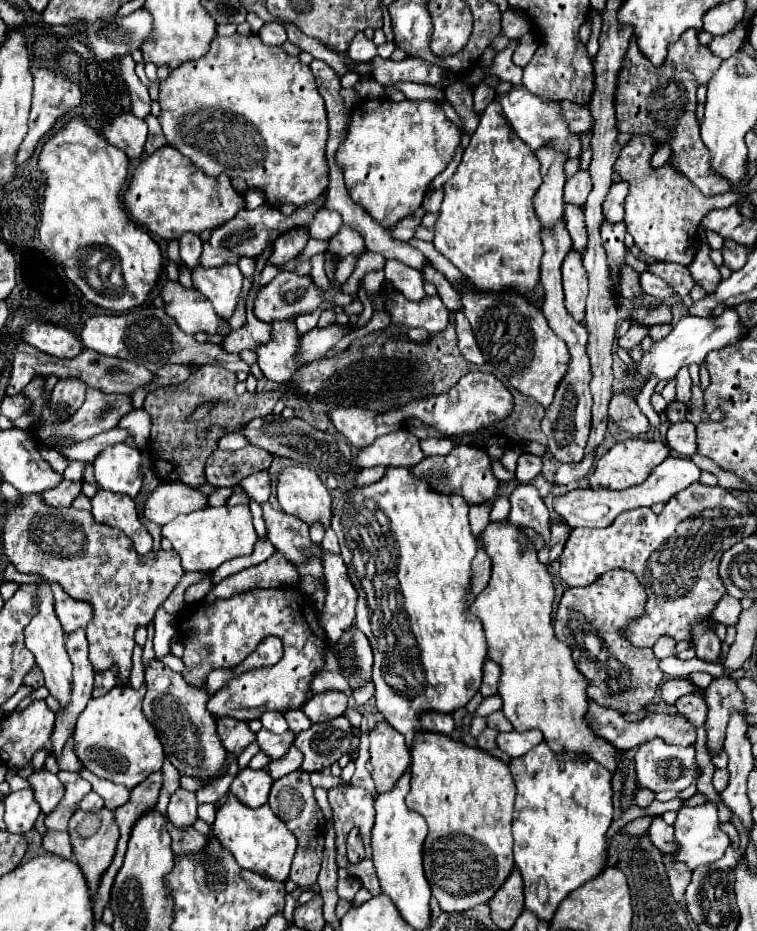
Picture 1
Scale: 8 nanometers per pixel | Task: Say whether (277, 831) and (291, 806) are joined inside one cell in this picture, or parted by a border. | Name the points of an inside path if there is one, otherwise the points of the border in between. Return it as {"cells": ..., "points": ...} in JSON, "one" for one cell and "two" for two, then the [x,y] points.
{"cells":"two","points":[[268,803],[271,810],[285,823],[285,826],[297,839],[298,848],[290,867],[288,879]]}

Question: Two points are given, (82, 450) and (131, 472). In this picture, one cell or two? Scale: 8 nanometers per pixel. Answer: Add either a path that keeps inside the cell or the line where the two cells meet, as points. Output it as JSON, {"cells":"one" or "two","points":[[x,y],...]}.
{"cells":"two","points":[[93,463],[93,460],[97,458],[97,456],[101,454],[103,450],[110,448],[111,446],[113,446],[113,444],[126,443]]}

